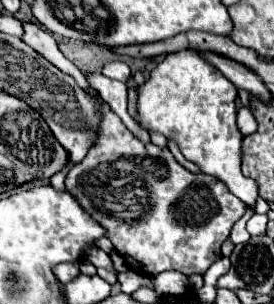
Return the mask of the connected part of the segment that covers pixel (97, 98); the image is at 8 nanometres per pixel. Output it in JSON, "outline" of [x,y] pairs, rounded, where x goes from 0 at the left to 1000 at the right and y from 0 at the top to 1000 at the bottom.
{"outline":[[[84,63],[84,82],[84,135],[208,227],[259,247],[361,352],[354,451],[310,523],[252,563],[237,622],[281,648],[347,727],[398,753],[391,786],[464,859],[471,885],[522,905],[609,885],[639,885],[675,905],[741,905],[807,845],[814,793],[836,780],[843,747],[887,714],[887,661],[836,635],[814,595],[748,569],[697,569],[639,530],[624,497],[580,490],[558,470],[529,477],[485,451],[398,339],[325,286],[303,240],[215,168],[193,115],[113,69]]]}

